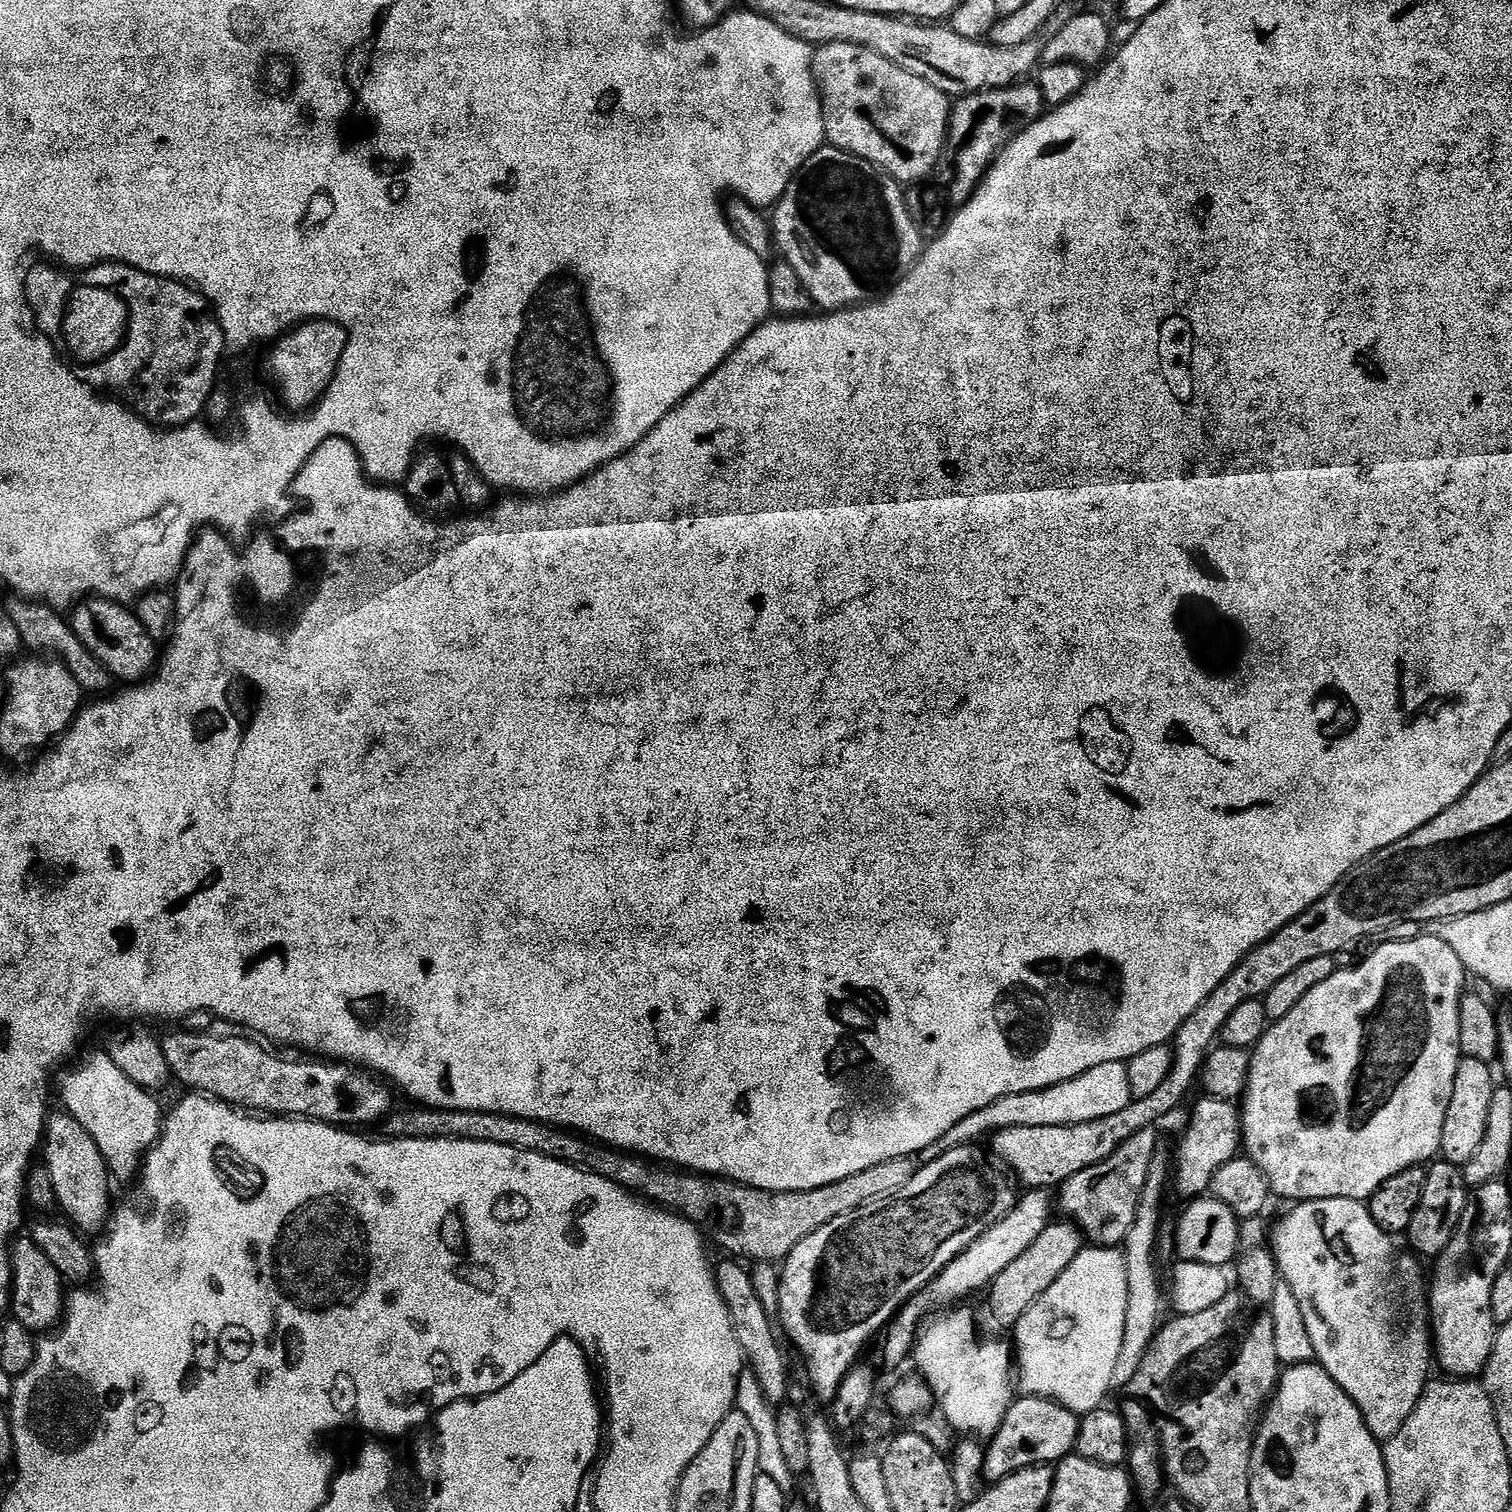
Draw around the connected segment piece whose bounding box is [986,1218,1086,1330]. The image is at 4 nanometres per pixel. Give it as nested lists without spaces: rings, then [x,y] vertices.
[[[1053,1219],[1046,1230],[1038,1234],[1037,1240],[1018,1259],[1010,1262],[1010,1266],[1006,1266],[1006,1270],[1002,1270],[1002,1274],[998,1274],[998,1278],[994,1278],[987,1289],[988,1304],[992,1307],[992,1316],[996,1319],[997,1326],[1015,1329],[1022,1314],[1026,1314],[1026,1310],[1030,1310],[1030,1306],[1034,1306],[1034,1302],[1038,1302],[1038,1298],[1042,1298],[1042,1294],[1046,1294],[1046,1290],[1050,1290],[1050,1286],[1062,1278],[1066,1266],[1078,1258],[1085,1246],[1084,1233],[1071,1219]]]

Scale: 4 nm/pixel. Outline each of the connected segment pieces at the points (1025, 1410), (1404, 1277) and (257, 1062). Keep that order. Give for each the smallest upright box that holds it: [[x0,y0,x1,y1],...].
[[982,1394,1080,1484],[1270,1198,1434,1442],[162,1033,393,1126]]

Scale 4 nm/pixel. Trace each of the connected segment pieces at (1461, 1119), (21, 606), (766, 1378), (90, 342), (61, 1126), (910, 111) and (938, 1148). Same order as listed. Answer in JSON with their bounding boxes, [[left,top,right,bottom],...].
[[1439,1056,1498,1166],[4,598,114,694],[715,1258,789,1406],[59,282,128,384],[42,1111,114,1233],[812,42,950,186],[918,1062,1132,1164]]

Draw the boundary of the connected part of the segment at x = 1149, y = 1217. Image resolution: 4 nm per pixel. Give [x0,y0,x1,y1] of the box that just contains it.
[1111,1138,1174,1390]

